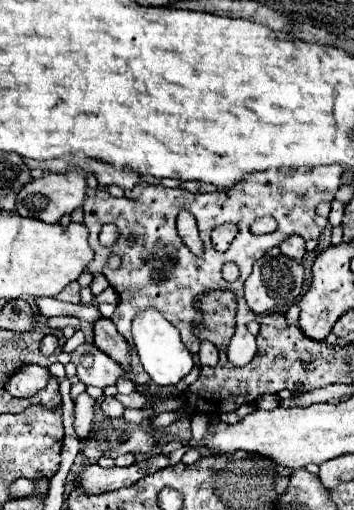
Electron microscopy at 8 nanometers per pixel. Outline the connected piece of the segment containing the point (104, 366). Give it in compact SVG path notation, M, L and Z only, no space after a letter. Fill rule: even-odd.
M80 345L76 351L74 351L74 357L72 357L72 363L76 365L76 371L78 371L78 379L84 383L84 385L96 385L100 389L108 387L108 385L116 385L116 379L118 377L126 377L126 373L110 359L106 357L104 353L100 353L100 349L94 349L94 345ZM84 355L92 355L94 363L92 367L84 367L80 363L80 359Z

